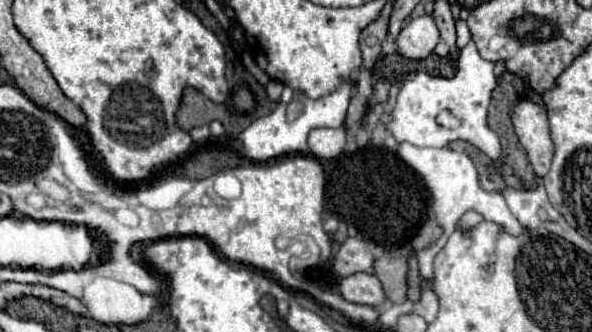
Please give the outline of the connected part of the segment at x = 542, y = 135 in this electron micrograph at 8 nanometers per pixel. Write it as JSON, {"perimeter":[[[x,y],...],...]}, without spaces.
{"perimeter":[[[517,101],[513,109],[513,127],[519,137],[519,143],[527,151],[535,175],[545,177],[555,151],[549,133],[547,111],[531,101]]]}

